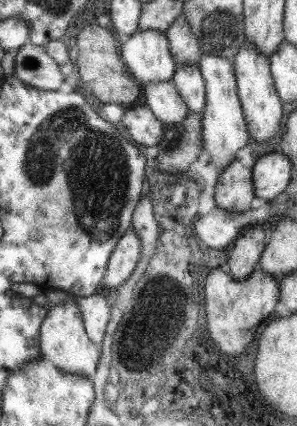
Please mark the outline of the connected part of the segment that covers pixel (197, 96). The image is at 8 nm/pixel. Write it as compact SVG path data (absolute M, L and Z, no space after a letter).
M181 65L175 69L173 85L186 102L190 113L202 113L205 100L205 82L198 65Z

